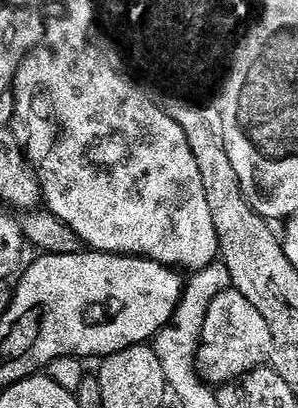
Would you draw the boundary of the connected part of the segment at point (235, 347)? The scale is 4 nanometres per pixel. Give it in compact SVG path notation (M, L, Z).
M227 290L215 297L207 311L200 349L197 351L198 375L211 385L240 380L256 368L264 366L272 356L271 329L251 301L241 293Z

